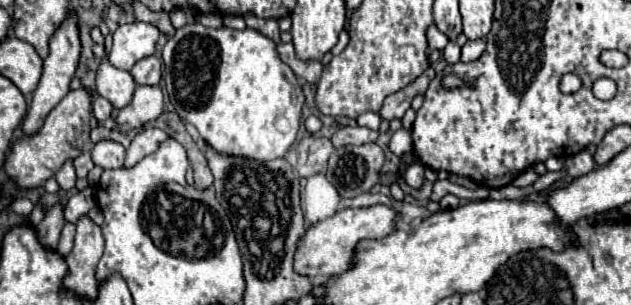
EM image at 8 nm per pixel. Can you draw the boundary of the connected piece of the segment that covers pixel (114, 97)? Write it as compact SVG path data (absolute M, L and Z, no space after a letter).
M104 56L96 72L96 92L104 96L114 108L120 110L128 106L128 102L132 100L134 88L136 88L136 82L130 76L130 72L114 68Z

